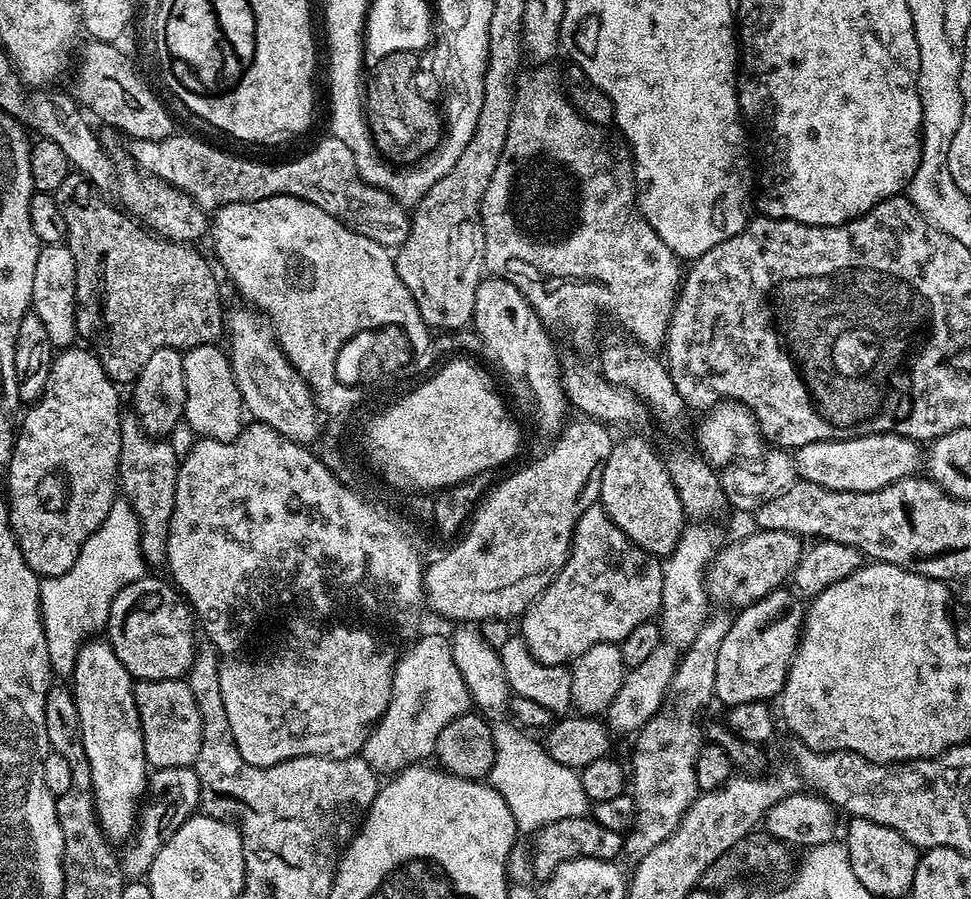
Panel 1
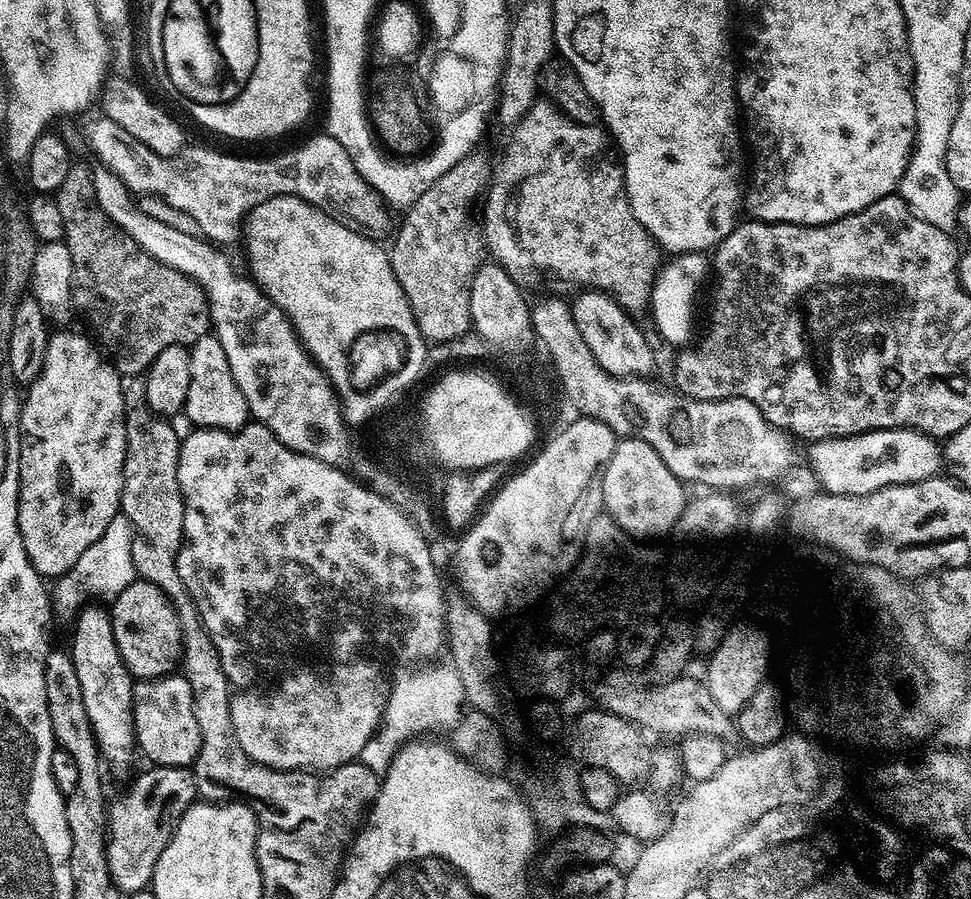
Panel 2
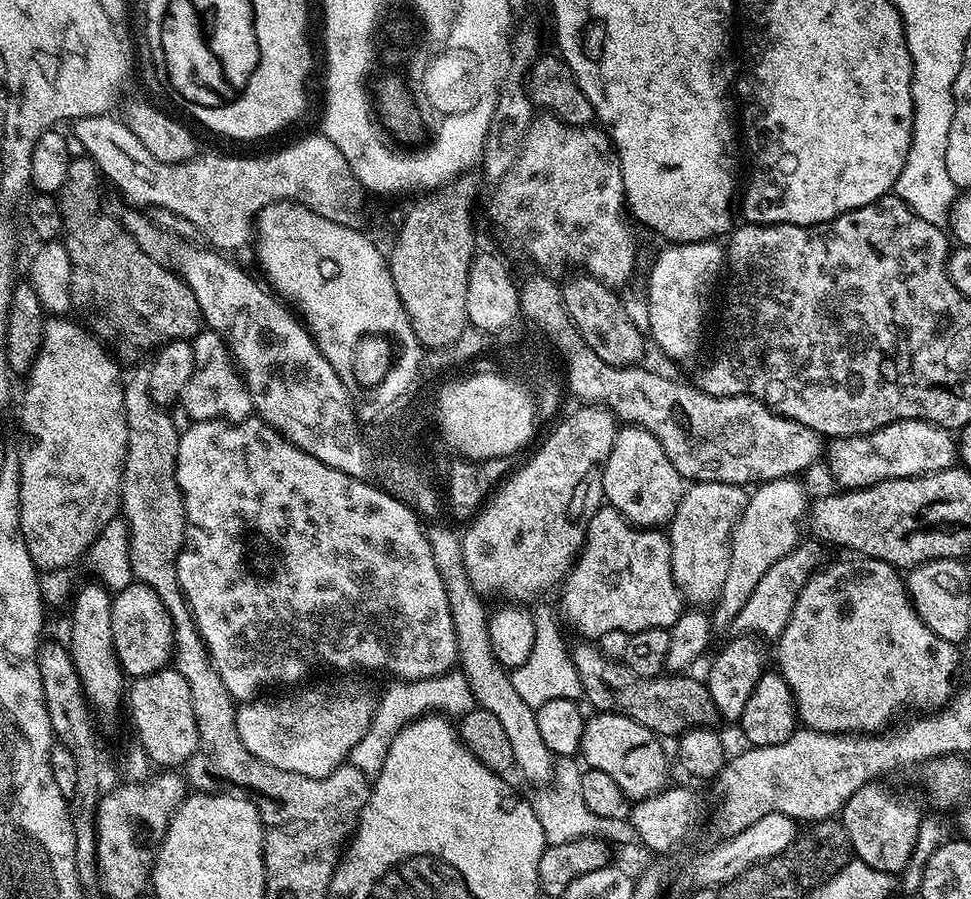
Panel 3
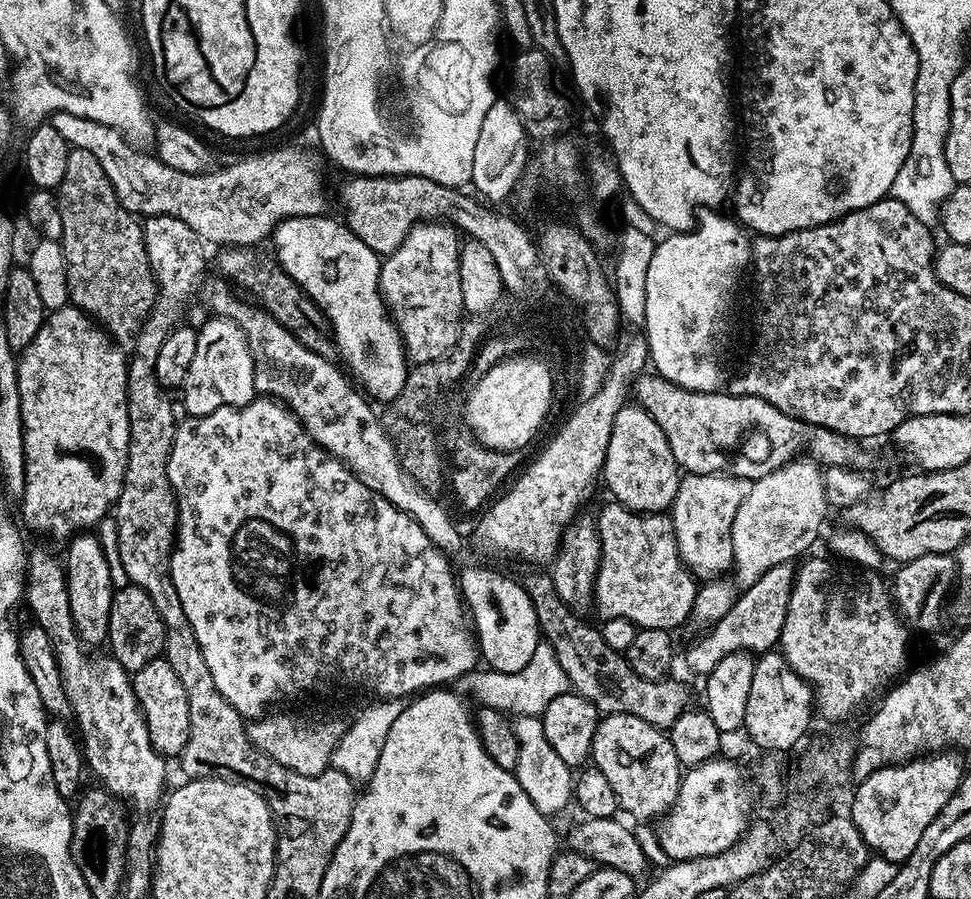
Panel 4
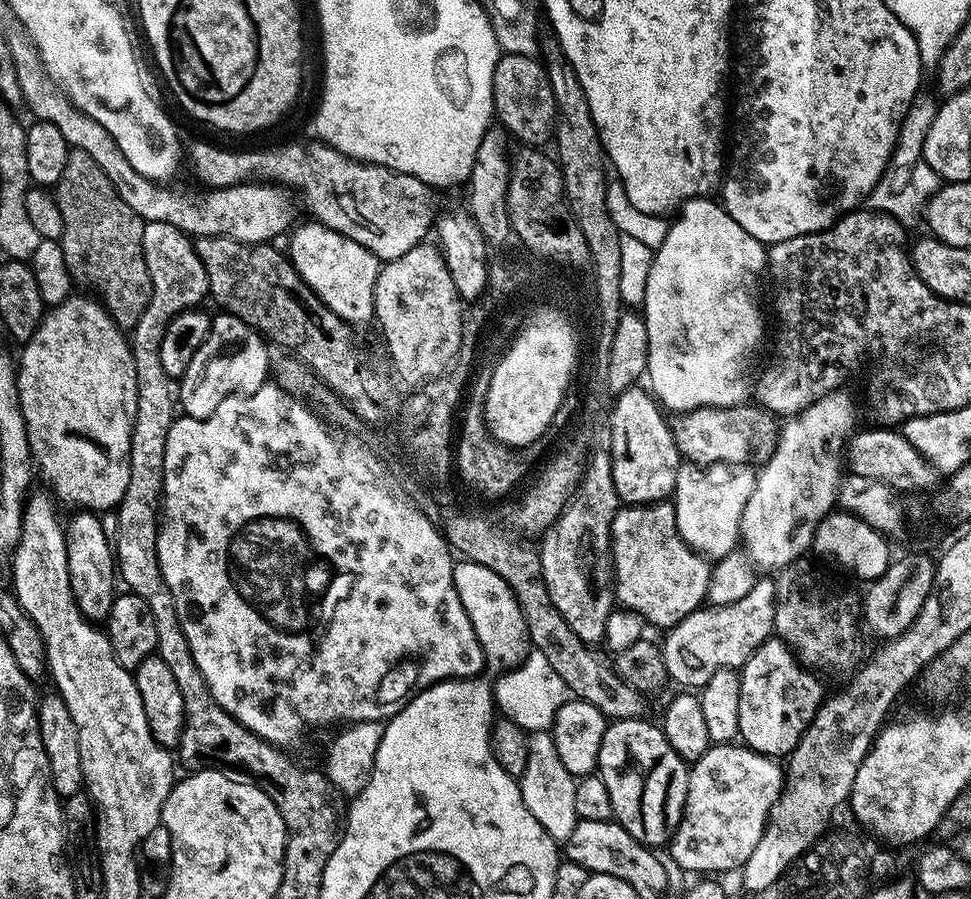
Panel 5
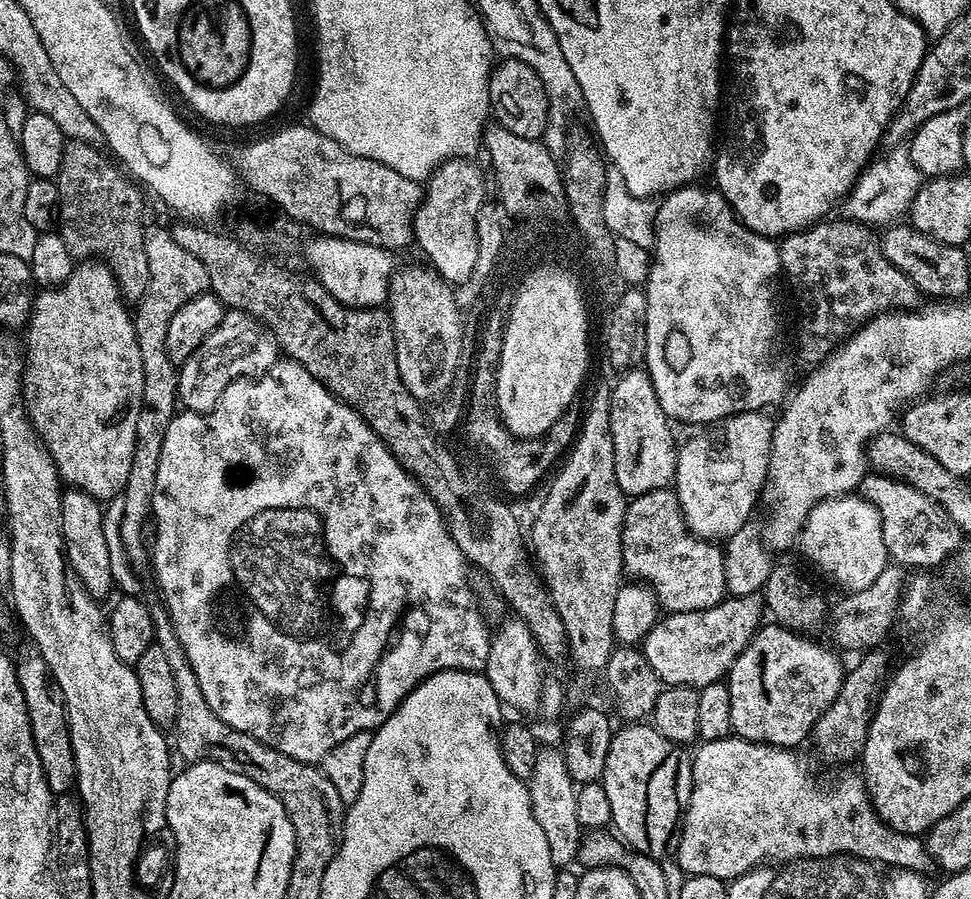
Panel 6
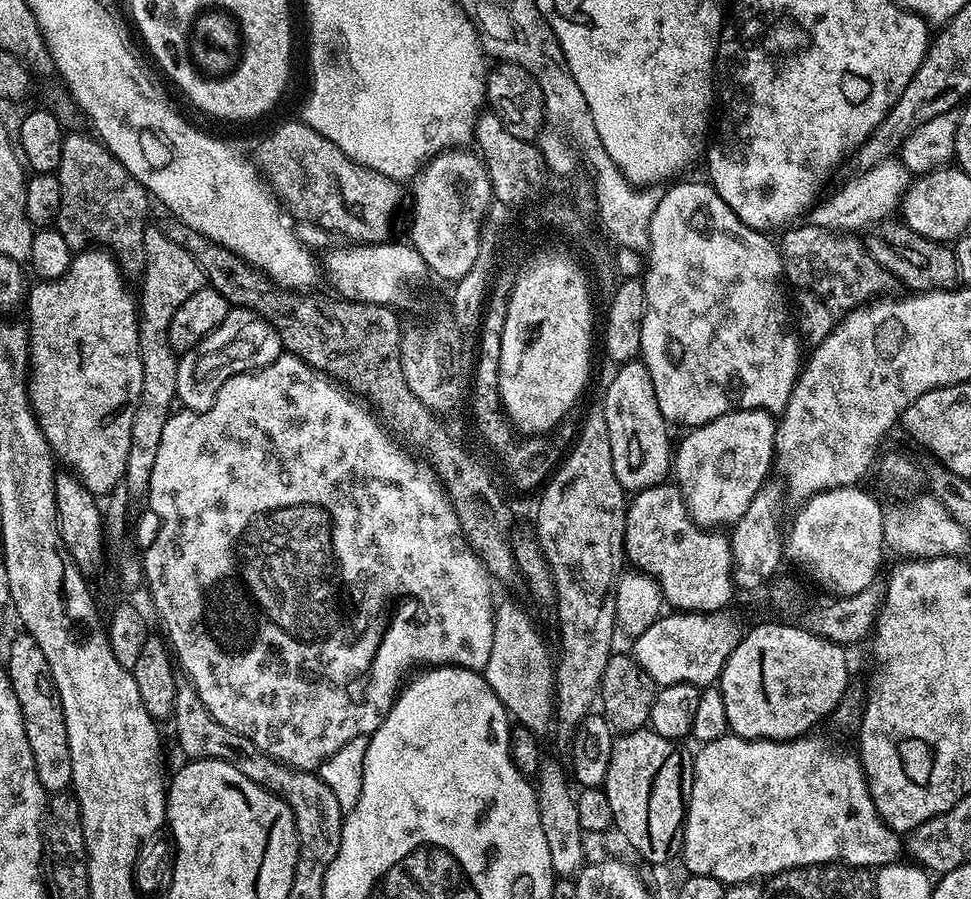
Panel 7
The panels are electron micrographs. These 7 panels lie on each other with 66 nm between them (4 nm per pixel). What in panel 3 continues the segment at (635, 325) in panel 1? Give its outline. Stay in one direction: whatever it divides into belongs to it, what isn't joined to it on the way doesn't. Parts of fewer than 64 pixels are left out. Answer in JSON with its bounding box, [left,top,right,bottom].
[488,115,636,286]

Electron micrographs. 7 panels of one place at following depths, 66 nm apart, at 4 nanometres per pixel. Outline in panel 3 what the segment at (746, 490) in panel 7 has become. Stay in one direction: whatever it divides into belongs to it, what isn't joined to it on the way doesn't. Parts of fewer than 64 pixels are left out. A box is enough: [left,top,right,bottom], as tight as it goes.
[668,481,747,608]

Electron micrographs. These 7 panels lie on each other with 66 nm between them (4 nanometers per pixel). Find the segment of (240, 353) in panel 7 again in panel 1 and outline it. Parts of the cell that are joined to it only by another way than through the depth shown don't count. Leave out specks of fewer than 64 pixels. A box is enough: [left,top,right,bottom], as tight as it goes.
[183,344,246,440]

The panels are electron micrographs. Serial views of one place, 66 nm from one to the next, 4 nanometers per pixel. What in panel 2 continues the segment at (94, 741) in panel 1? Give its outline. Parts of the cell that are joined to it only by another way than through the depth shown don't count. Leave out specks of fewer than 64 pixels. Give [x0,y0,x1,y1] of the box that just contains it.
[70,606,137,764]

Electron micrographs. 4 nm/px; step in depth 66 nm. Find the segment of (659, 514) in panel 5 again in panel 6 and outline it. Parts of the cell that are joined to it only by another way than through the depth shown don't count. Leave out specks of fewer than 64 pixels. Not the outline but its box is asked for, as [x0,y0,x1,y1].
[621,487,725,613]

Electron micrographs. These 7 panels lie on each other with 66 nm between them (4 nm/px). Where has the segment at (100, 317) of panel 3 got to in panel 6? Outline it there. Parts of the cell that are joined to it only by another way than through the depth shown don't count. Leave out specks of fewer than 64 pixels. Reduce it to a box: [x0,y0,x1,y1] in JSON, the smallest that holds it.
[54,140,150,302]

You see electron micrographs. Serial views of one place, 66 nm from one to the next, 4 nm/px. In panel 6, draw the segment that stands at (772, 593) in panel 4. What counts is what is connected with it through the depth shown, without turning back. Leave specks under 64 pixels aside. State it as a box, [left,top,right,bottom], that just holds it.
[642,595,765,690]

